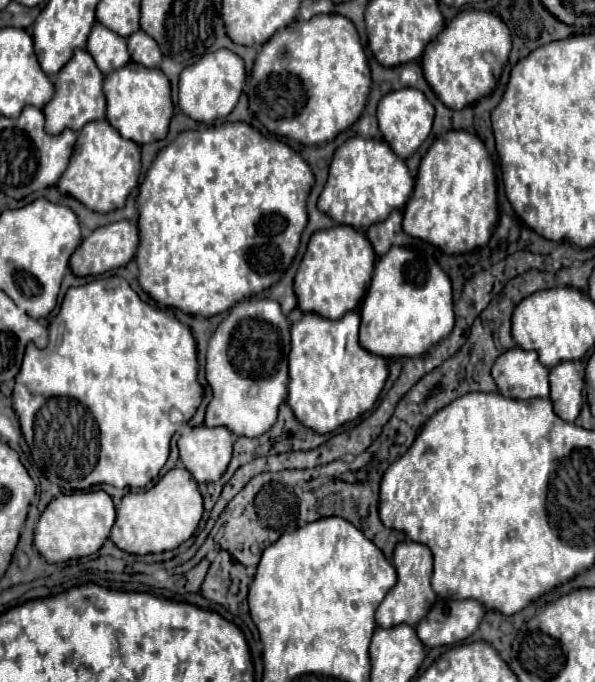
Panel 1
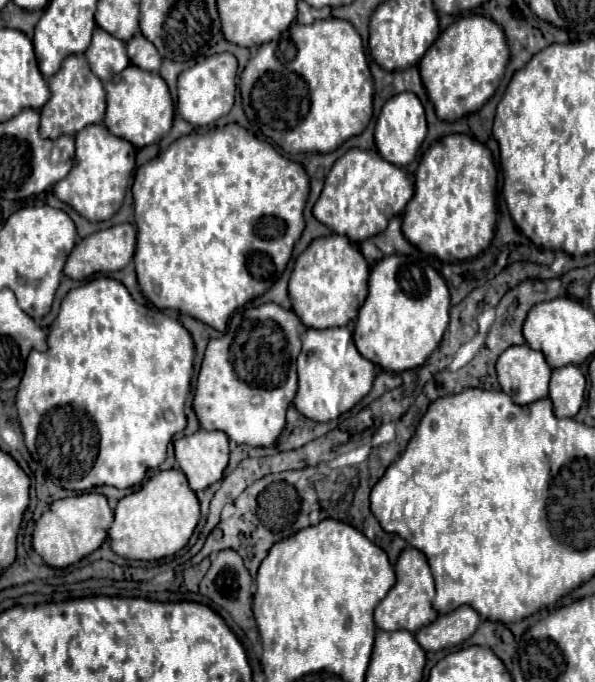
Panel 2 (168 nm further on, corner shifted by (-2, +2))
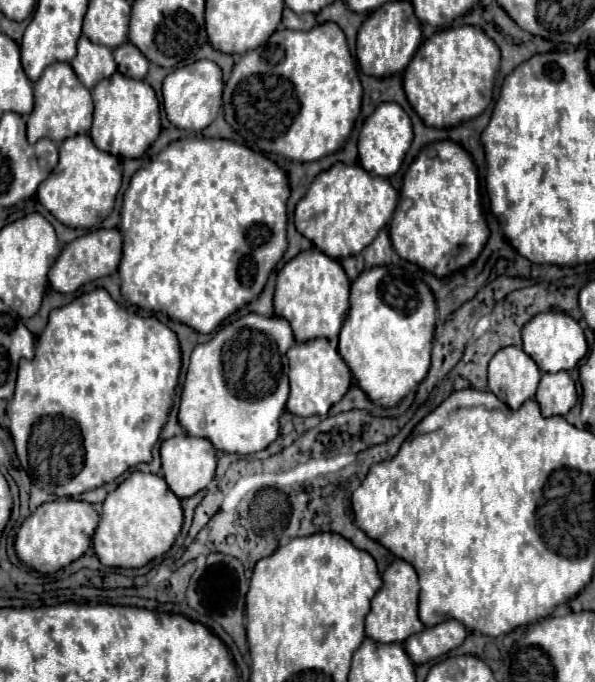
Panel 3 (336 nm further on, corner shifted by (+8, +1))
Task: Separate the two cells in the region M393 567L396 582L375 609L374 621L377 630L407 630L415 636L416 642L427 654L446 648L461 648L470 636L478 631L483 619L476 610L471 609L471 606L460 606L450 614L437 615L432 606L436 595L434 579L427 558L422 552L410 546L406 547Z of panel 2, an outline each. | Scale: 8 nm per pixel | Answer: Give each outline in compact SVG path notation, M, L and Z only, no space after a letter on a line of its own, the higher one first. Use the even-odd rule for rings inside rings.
M410 546L401 552L396 565L393 567L396 582L375 609L374 621L376 629L387 632L407 630L407 632L414 635L420 628L432 624L438 618L437 612L432 606L434 595L436 595L433 575L431 569L429 569L426 556Z
M460 606L450 614L438 615L437 620L415 632L416 642L423 651L438 652L446 648L461 648L483 621L471 606Z

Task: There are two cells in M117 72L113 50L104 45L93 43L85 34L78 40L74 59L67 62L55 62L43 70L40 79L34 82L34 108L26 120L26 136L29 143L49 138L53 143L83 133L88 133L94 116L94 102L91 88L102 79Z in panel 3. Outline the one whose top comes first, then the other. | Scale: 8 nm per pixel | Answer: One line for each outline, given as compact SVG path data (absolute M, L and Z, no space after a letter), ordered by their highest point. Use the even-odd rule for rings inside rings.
M85 34L78 40L77 53L70 61L79 81L91 90L96 83L117 72L113 50L93 43Z
M55 62L43 70L40 79L34 82L34 108L26 120L26 136L29 143L49 138L53 143L83 133L88 133L94 116L91 91L79 81L70 63Z

